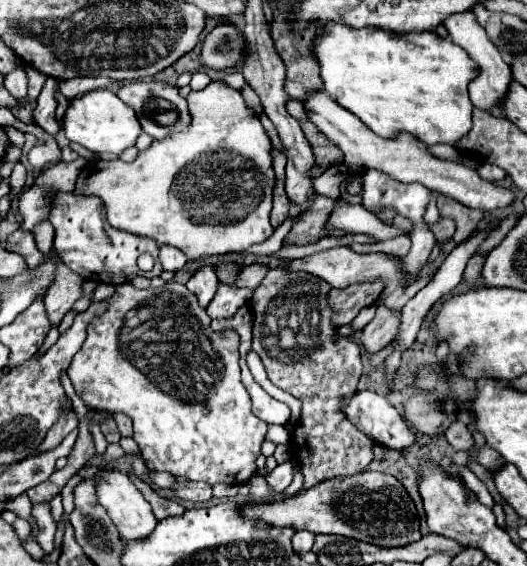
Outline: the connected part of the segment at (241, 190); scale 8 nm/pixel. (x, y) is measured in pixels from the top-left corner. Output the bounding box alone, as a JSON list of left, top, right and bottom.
[75,82,273,260]

